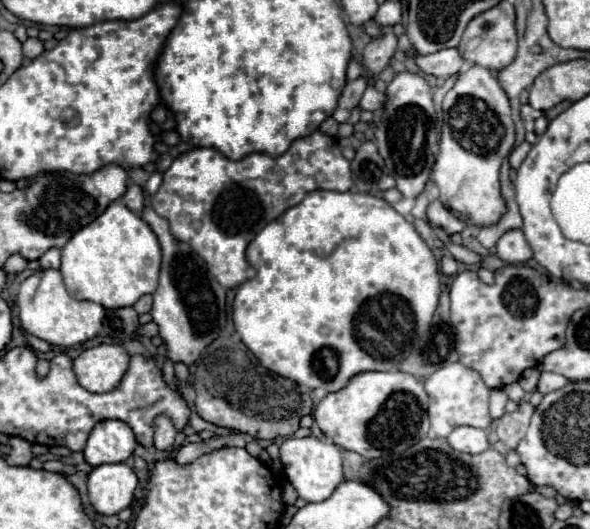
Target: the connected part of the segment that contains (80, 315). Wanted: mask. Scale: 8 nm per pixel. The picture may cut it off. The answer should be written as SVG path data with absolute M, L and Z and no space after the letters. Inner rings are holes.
M37 270L29 276L17 292L17 308L21 328L53 346L77 346L93 340L103 328L106 310L103 306L87 300L75 300L63 282L59 270Z

